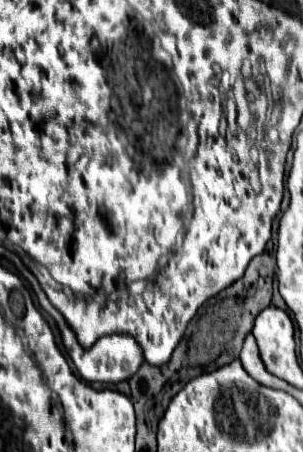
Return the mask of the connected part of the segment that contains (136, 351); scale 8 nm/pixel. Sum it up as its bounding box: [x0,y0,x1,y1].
[33,287,143,383]

